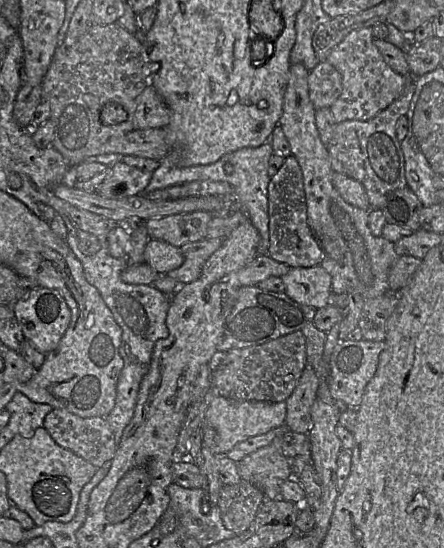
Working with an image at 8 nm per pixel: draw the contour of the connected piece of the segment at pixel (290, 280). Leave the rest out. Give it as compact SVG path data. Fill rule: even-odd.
M321 266L288 268L279 279L281 292L292 301L307 307L327 305L331 294L331 277Z

